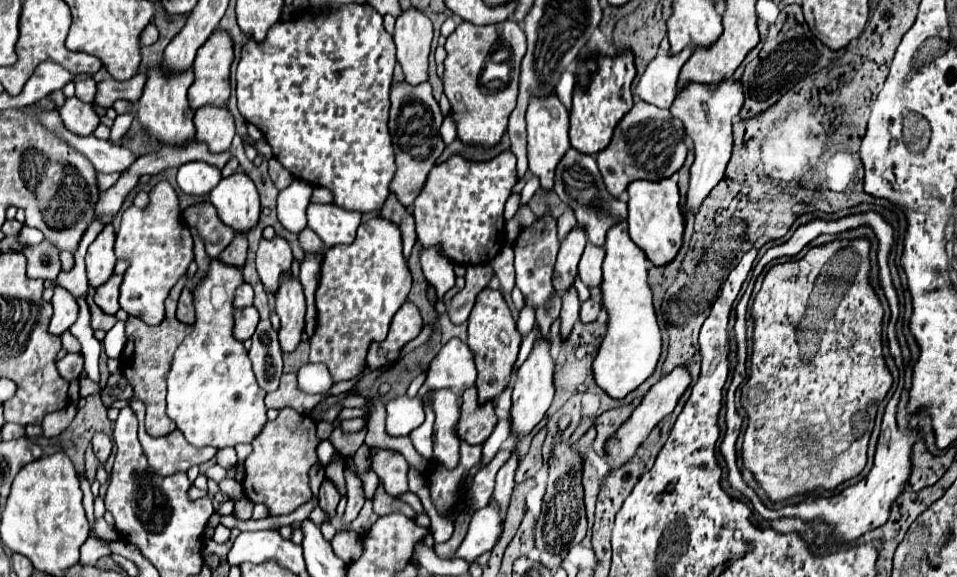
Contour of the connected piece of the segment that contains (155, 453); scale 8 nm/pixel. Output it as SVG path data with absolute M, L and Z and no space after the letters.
M133 399L129 407L137 413L139 441L145 451L145 457L155 473L165 477L165 475L173 475L179 471L187 471L193 465L207 463L217 453L217 449L211 449L211 447L195 449L193 445L187 445L187 441L185 441L183 433L179 433L179 429L175 429L167 437L157 437L157 439L151 437L143 425L143 413L145 413L143 401Z

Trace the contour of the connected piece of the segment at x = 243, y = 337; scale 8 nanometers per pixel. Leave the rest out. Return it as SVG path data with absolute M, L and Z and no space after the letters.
M255 307L237 309L235 311L235 329L233 329L235 339L245 343L255 333L257 323L259 323L259 311Z

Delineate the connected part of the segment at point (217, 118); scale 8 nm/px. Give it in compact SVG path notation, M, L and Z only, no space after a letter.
M207 105L195 111L195 141L205 143L211 153L229 151L235 135L235 121L227 107Z

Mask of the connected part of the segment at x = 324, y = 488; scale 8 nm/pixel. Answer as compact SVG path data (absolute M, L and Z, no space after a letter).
M323 479L317 497L319 497L319 507L325 509L325 511L329 513L329 519L331 519L331 517L335 515L337 503L339 503L339 499L341 499L337 485L335 485L331 479Z

